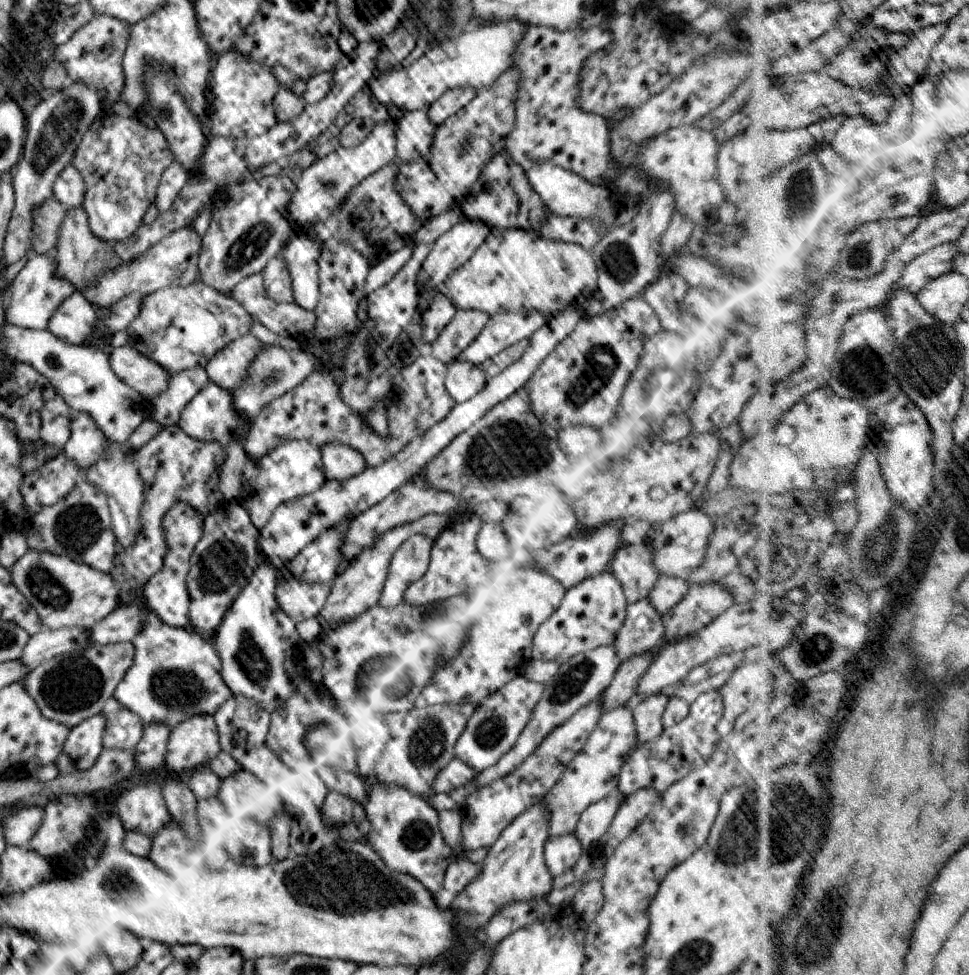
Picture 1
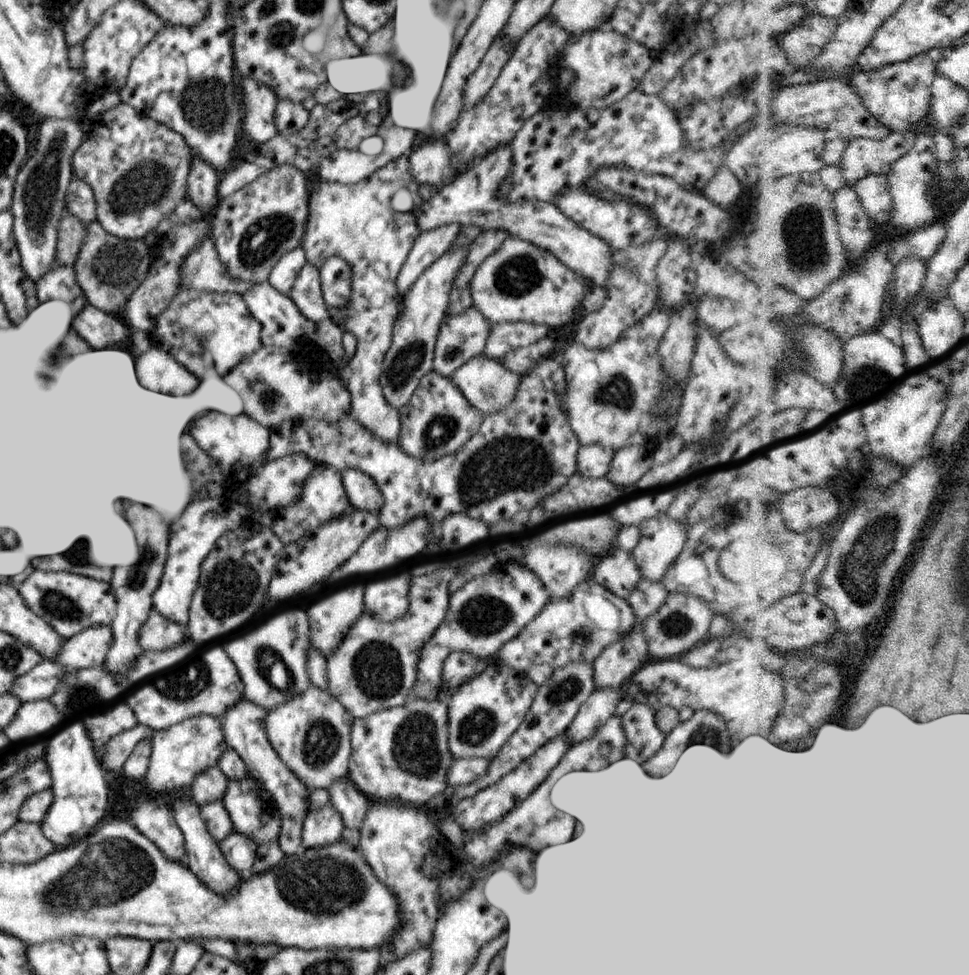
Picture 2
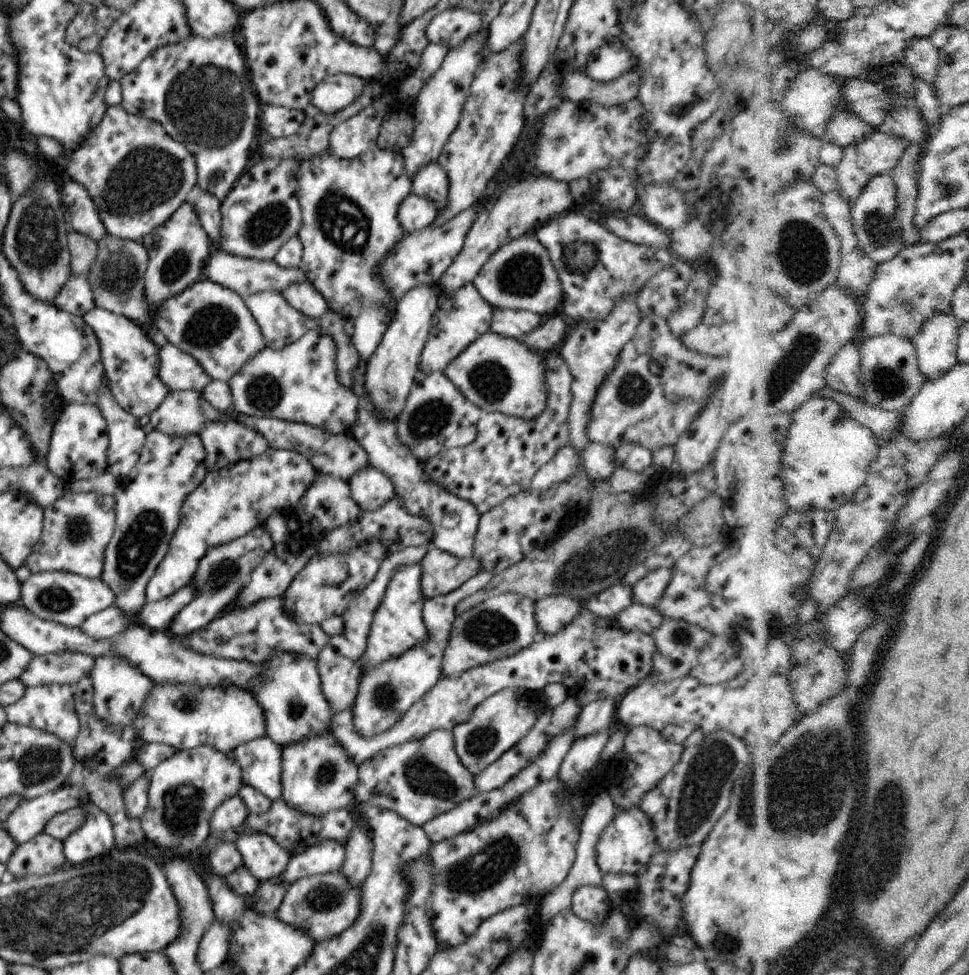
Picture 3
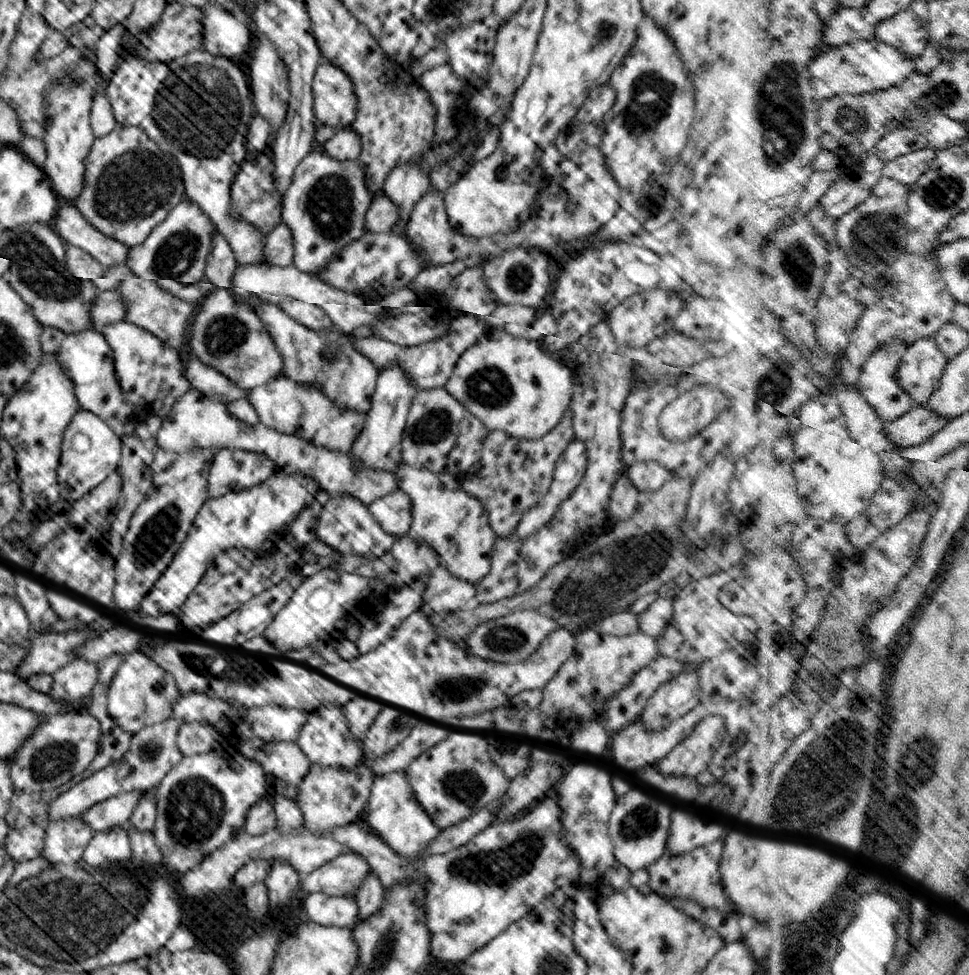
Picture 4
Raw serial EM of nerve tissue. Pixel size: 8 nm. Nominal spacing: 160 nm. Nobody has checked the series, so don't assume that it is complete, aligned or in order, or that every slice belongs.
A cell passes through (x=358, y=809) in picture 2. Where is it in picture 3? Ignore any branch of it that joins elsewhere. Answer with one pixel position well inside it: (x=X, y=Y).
(x=358, y=851)

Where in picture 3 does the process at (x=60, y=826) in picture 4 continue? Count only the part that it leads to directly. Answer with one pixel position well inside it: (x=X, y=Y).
(x=43, y=855)

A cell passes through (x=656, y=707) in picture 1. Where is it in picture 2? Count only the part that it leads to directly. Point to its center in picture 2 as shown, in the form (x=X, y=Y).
(x=644, y=738)

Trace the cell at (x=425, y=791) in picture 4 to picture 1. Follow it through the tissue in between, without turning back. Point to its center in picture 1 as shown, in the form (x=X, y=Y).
(x=408, y=750)

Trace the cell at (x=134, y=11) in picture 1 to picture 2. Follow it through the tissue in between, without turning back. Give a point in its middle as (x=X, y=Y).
(x=182, y=2)

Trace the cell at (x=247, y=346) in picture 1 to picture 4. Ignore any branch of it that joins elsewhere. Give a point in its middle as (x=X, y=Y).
(x=286, y=407)

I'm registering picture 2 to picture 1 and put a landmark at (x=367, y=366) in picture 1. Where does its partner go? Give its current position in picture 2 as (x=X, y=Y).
(x=374, y=370)

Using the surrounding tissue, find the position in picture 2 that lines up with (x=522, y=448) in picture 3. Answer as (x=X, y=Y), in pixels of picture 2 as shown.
(x=528, y=462)

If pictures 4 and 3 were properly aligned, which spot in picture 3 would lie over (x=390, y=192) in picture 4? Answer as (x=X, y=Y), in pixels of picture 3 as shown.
(x=400, y=190)

